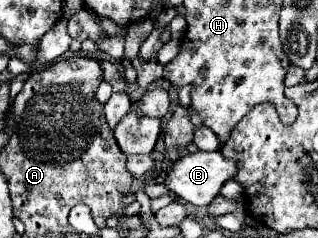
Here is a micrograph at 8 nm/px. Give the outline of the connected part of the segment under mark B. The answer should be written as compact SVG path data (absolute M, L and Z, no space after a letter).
M212 151L212 153L188 153L184 157L180 157L178 161L174 161L168 169L168 175L164 179L164 185L174 191L180 199L184 199L186 203L198 205L198 207L206 207L208 203L212 203L212 199L218 195L220 187L224 181L232 179L236 173L236 163L232 163L230 159L224 159L220 155L220 151Z

